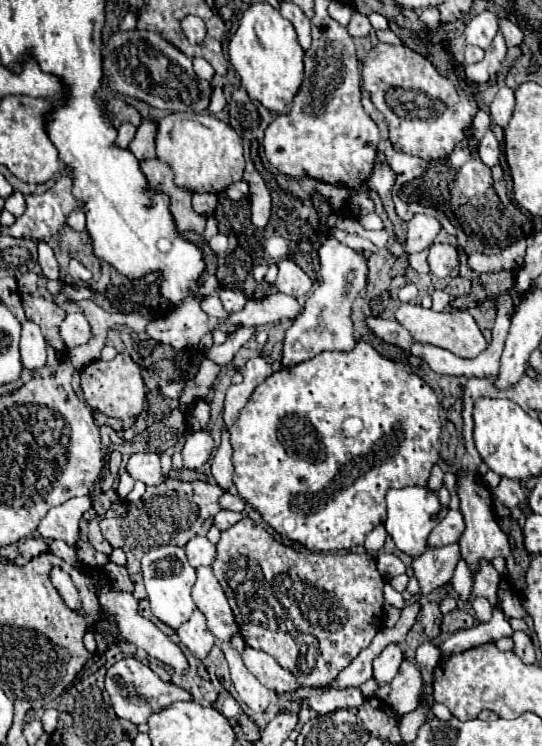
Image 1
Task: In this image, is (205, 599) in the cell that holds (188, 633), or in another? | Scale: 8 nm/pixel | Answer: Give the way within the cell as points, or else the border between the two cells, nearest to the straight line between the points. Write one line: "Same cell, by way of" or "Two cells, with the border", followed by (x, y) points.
Two cells, with the border (195, 608), (198, 608), (199, 612), (202, 612), (203, 616), (206, 617), (207, 628), (218, 640), (218, 643)

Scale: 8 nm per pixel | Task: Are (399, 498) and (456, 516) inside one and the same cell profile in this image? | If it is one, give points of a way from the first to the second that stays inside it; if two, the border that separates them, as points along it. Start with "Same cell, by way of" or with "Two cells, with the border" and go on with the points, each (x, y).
Two cells, with the border (431, 548), (428, 537), (434, 530), (434, 527), (447, 515), (448, 508)

